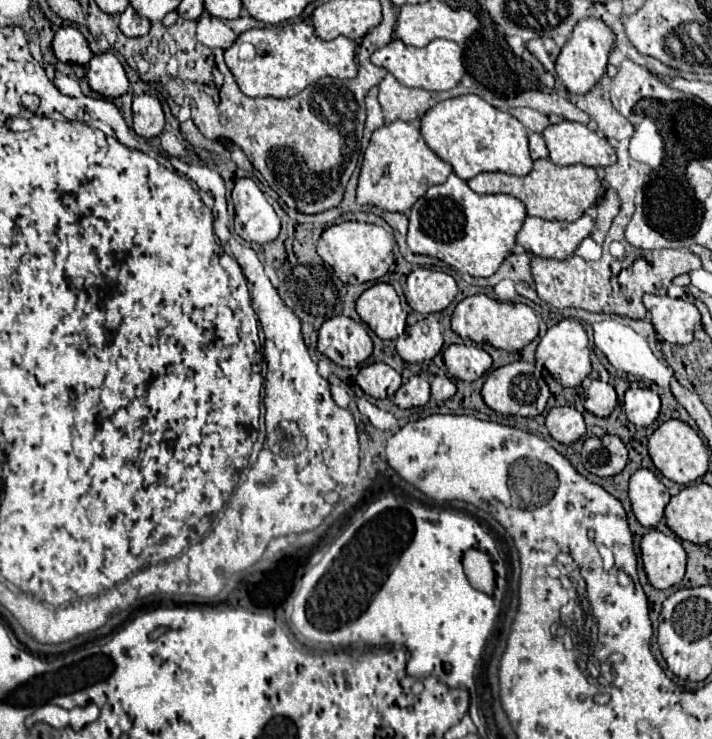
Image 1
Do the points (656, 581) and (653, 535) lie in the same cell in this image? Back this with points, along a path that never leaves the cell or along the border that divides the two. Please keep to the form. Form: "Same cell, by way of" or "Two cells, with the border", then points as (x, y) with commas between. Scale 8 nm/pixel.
Same cell, by way of (660, 566), (655, 549)

